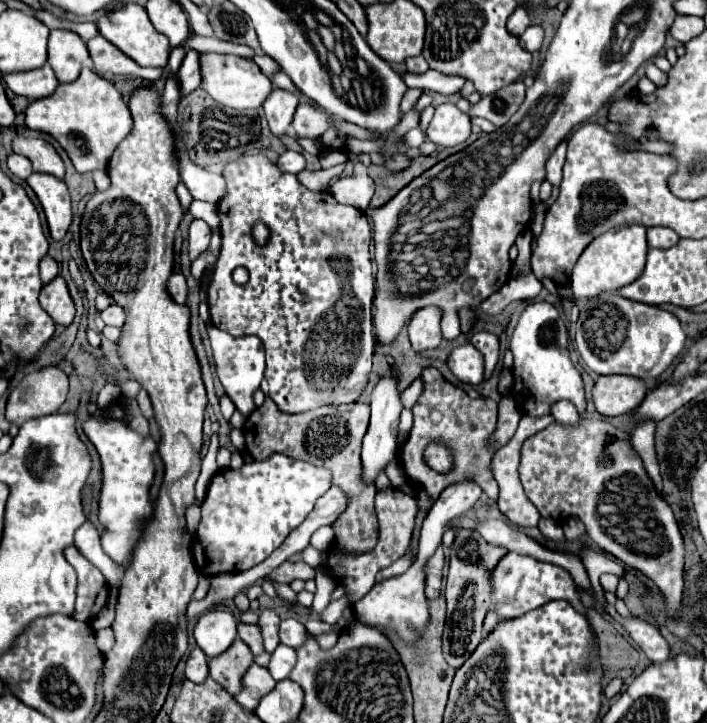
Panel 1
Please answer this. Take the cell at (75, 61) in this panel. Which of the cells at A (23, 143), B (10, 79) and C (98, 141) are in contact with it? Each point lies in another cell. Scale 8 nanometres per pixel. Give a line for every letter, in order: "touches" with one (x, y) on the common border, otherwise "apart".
A: apart
B: touches (53, 71)
C: touches (75, 79)

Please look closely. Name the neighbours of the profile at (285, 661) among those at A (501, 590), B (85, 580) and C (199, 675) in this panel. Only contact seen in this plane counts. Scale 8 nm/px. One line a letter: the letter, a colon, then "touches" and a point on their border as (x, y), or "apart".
A: apart
B: apart
C: apart

